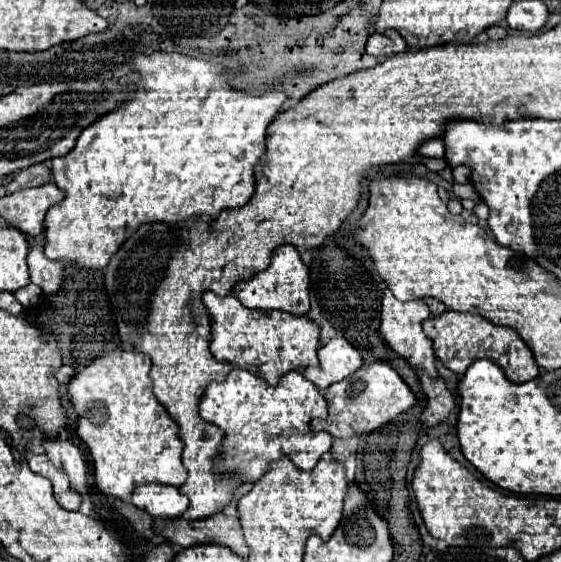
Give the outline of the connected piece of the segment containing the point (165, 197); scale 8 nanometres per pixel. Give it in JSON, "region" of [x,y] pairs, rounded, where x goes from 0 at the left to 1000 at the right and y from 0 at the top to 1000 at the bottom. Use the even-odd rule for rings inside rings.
{"region":[[[278,93],[271,100],[242,100],[239,121],[250,132],[246,164],[242,164],[239,178],[221,185],[217,192],[203,196],[193,206],[182,206],[182,214],[168,217],[164,224],[157,224],[143,238],[143,246],[139,246],[139,253],[135,253],[135,260],[125,274],[93,285],[96,324],[118,345],[118,352],[107,363],[100,363],[86,374],[82,391],[78,391],[78,452],[89,463],[128,466],[128,470],[135,470],[143,477],[153,477],[153,480],[182,480],[182,477],[193,473],[203,448],[210,448],[210,441],[250,406],[250,399],[267,399],[267,395],[317,399],[317,395],[328,395],[342,384],[364,384],[364,381],[374,384],[374,388],[385,388],[385,381],[392,381],[396,374],[435,367],[453,342],[453,299],[471,274],[474,228],[478,228],[481,214],[488,214],[488,206],[499,199],[499,189],[510,181],[510,167],[503,160],[467,160],[467,167],[456,171],[456,167],[446,167],[446,164],[417,160],[417,157],[406,153],[403,135],[396,128],[399,121],[392,114],[378,114],[378,110],[324,100],[324,96],[282,96]]]}

